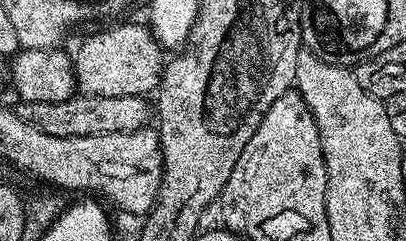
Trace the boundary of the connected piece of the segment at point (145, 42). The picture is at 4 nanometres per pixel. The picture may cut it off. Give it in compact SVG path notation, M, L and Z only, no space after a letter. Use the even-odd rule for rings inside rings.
M146 23L119 24L116 28L107 28L104 32L93 33L76 52L73 52L73 67L75 83L82 95L104 96L105 98L146 97L147 92L154 93L159 87L165 67L165 52Z

